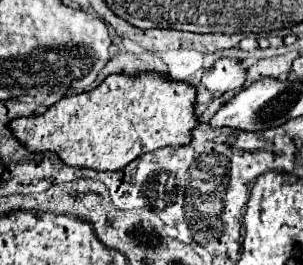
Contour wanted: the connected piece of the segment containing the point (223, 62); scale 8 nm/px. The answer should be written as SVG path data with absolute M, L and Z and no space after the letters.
M220 58L202 76L202 84L216 96L242 90L244 82L246 82L246 68L236 58Z

